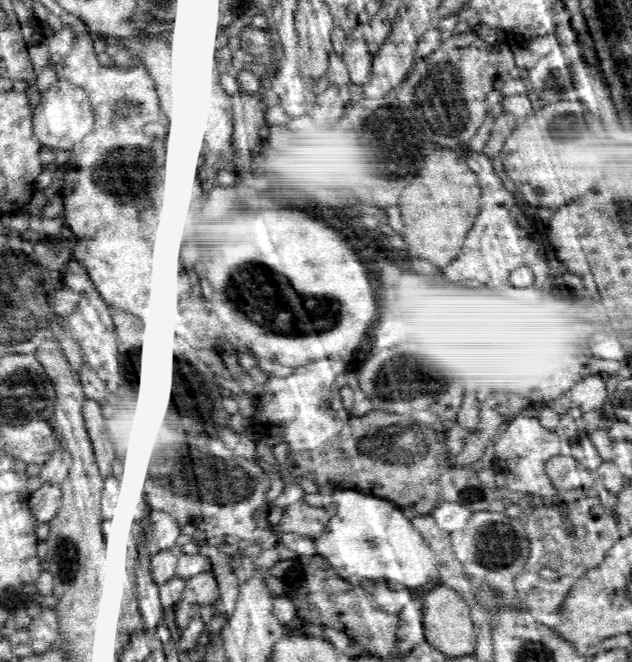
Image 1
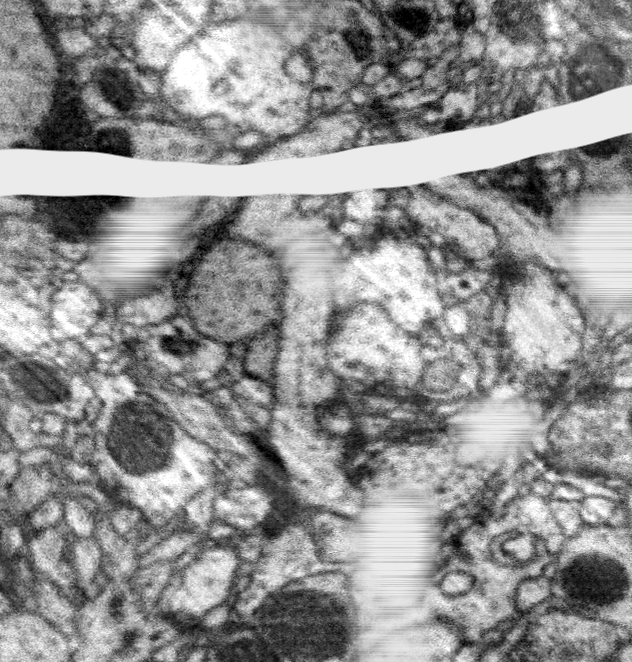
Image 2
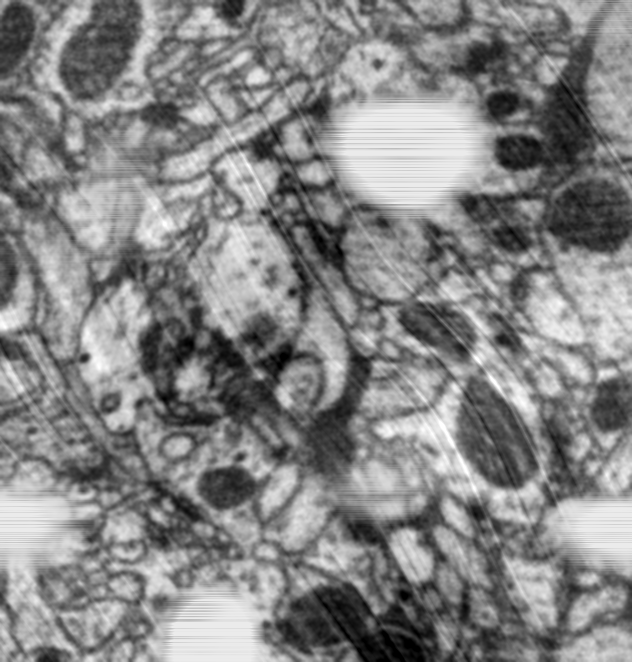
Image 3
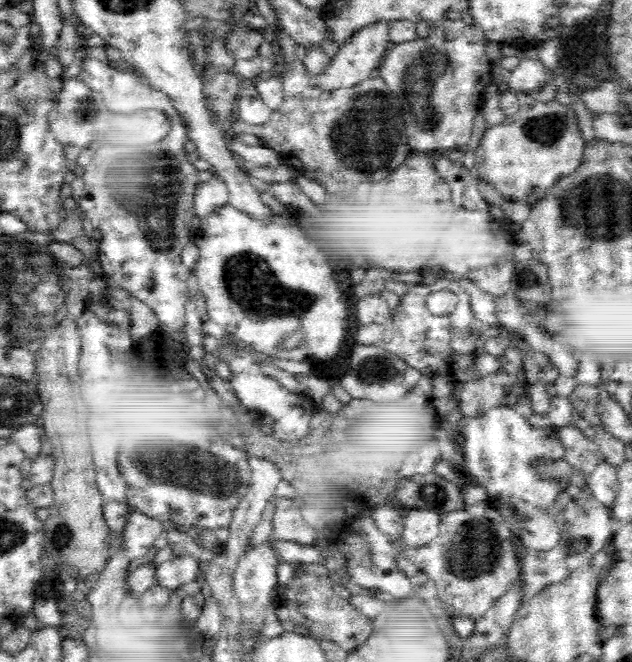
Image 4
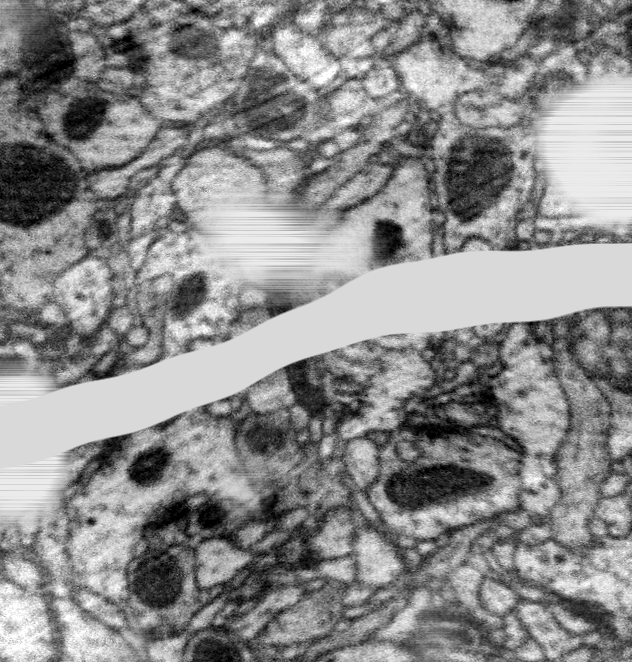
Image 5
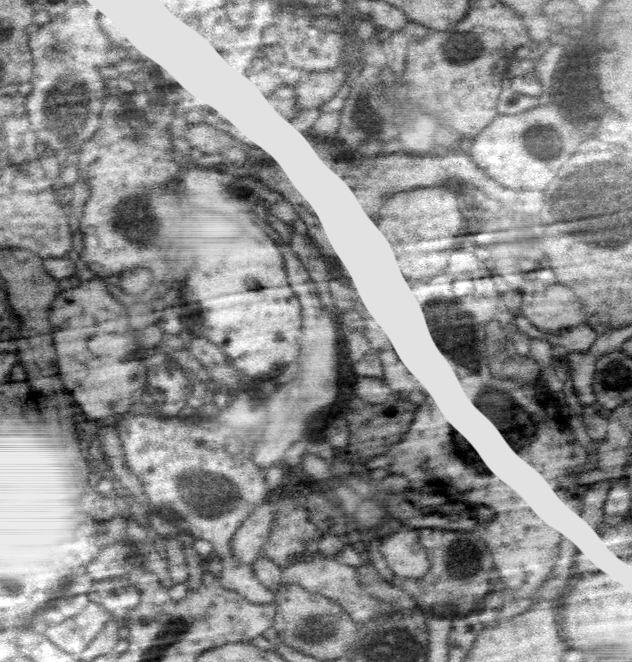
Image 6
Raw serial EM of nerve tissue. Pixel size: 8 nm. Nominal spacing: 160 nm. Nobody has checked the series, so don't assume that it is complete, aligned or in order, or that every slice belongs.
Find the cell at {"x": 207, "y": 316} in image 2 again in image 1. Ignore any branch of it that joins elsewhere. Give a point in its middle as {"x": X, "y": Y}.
{"x": 437, "y": 210}

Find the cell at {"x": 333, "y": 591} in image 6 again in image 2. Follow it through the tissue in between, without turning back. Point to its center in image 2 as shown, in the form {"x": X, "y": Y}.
{"x": 288, "y": 558}

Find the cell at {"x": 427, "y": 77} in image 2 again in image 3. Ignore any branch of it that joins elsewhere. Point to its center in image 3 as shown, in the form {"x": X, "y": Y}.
{"x": 224, "y": 97}

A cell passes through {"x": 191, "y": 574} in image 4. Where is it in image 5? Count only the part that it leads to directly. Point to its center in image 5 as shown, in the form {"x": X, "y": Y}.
{"x": 497, "y": 598}

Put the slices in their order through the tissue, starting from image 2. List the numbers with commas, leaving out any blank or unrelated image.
2, 3, 6, 5, 4, 1

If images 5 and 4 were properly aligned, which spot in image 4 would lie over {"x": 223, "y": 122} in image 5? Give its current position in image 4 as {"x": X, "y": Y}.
{"x": 410, "y": 149}

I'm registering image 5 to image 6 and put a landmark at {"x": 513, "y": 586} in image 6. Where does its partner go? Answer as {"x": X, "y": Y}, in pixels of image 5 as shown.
{"x": 115, "y": 608}

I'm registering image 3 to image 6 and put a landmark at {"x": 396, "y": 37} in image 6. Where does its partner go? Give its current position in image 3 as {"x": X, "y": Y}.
{"x": 373, "y": 17}

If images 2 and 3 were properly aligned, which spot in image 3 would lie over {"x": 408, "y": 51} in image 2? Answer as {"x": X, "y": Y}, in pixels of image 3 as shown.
{"x": 244, "y": 37}

